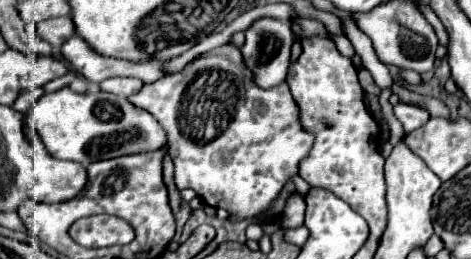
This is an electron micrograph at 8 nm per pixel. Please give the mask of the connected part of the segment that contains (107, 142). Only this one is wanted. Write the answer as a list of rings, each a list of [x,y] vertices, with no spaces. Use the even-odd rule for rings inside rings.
[[[70,86],[60,88],[56,92],[44,94],[34,108],[28,112],[26,118],[26,136],[31,140],[35,133],[40,134],[46,150],[60,160],[74,160],[80,162],[82,166],[88,166],[90,162],[98,160],[110,160],[110,158],[120,158],[128,154],[144,154],[144,152],[156,152],[162,150],[168,144],[166,132],[158,124],[158,120],[150,118],[150,112],[134,106],[128,98],[116,96],[110,92],[74,92]]]

